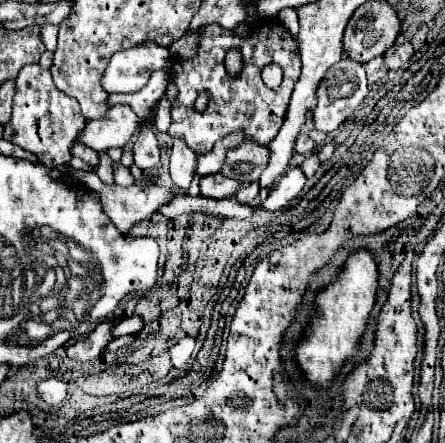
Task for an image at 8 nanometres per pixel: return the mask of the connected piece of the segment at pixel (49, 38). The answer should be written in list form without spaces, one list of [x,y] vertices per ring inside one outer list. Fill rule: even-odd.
[[[45,23],[41,27],[41,37],[43,37],[43,43],[49,51],[55,51],[55,47],[57,47],[57,31],[59,31],[59,27],[51,25],[51,23]]]

